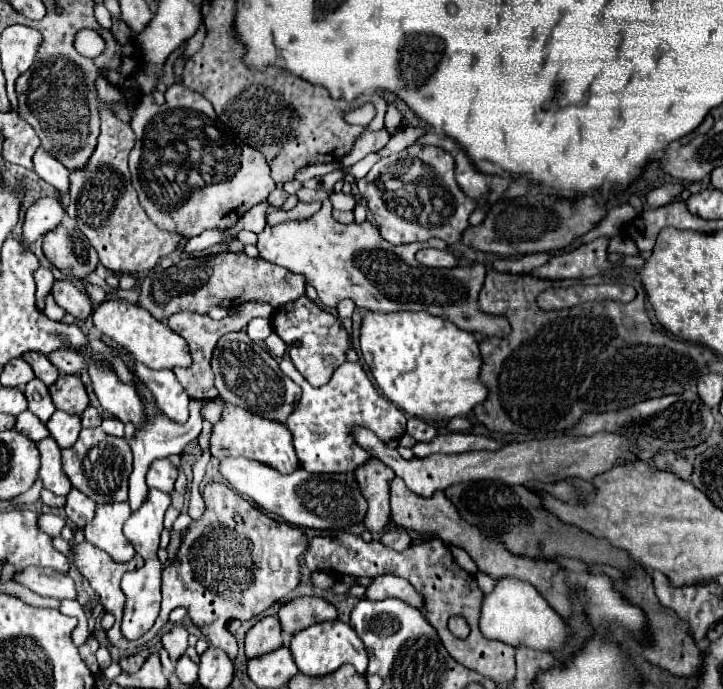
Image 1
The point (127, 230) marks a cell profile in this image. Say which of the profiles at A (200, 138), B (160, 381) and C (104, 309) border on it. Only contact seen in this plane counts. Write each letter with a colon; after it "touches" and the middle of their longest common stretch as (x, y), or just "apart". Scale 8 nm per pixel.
A: touches (136, 192)
B: apart
C: apart

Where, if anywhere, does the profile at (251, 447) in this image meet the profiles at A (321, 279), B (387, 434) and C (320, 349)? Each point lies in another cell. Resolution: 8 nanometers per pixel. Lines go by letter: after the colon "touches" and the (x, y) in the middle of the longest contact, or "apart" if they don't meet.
A: apart
B: touches (292, 443)
C: apart

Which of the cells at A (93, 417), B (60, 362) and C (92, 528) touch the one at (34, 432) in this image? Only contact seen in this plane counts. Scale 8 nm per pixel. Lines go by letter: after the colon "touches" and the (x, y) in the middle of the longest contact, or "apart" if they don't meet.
A: apart
B: apart
C: apart

